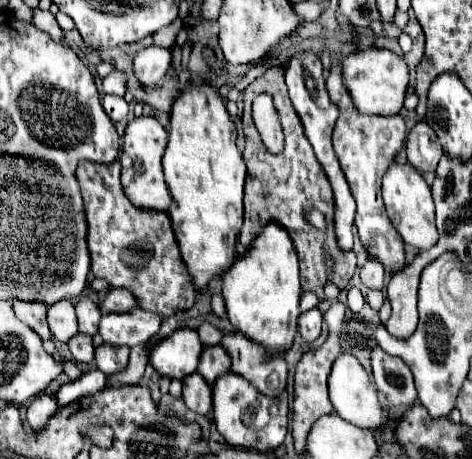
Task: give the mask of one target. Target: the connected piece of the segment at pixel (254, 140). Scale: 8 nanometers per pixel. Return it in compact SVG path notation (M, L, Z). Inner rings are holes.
M270 66L266 68L266 72L262 76L258 76L246 90L244 90L244 116L242 116L242 124L244 124L244 136L246 136L246 148L244 148L244 162L248 168L248 176L246 176L246 188L244 188L244 226L240 230L240 242L244 246L250 246L250 242L254 240L254 234L258 234L260 226L266 224L268 220L274 220L278 224L282 224L292 242L294 248L298 252L300 258L300 278L302 278L302 290L312 290L318 294L318 298L322 300L322 288L328 280L332 280L338 288L346 288L350 278L354 276L356 270L356 254L354 252L346 252L346 250L338 250L336 244L336 234L334 234L334 194L330 188L330 182L322 170L322 166L318 164L314 150L304 134L302 122L296 114L296 110L290 104L288 98L288 90L284 84L284 72L280 66ZM260 92L268 92L274 98L276 110L280 114L282 126L284 126L284 134L286 134L286 148L282 154L270 154L256 128L252 122L252 100L260 94ZM310 210L320 210L326 218L326 230L318 230L314 228L308 220L306 220L306 212ZM328 248L332 252L332 256L336 258L336 254L340 254L340 258L336 258L336 272L332 278L326 276L324 264L322 264L322 250Z

